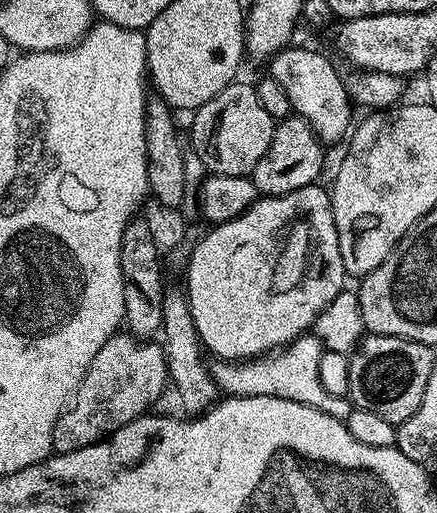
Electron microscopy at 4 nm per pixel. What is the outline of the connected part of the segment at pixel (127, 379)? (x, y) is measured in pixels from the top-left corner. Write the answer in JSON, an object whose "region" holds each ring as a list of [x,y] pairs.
{"region":[[[117,332],[94,356],[90,368],[86,368],[86,376],[82,376],[82,384],[72,394],[72,399],[58,416],[52,433],[52,449],[57,454],[78,452],[78,448],[86,448],[95,442],[101,442],[118,428],[130,424],[142,414],[147,414],[152,406],[164,394],[164,386],[169,385],[168,359],[164,356],[164,347],[156,340],[141,340],[127,332]]]}

